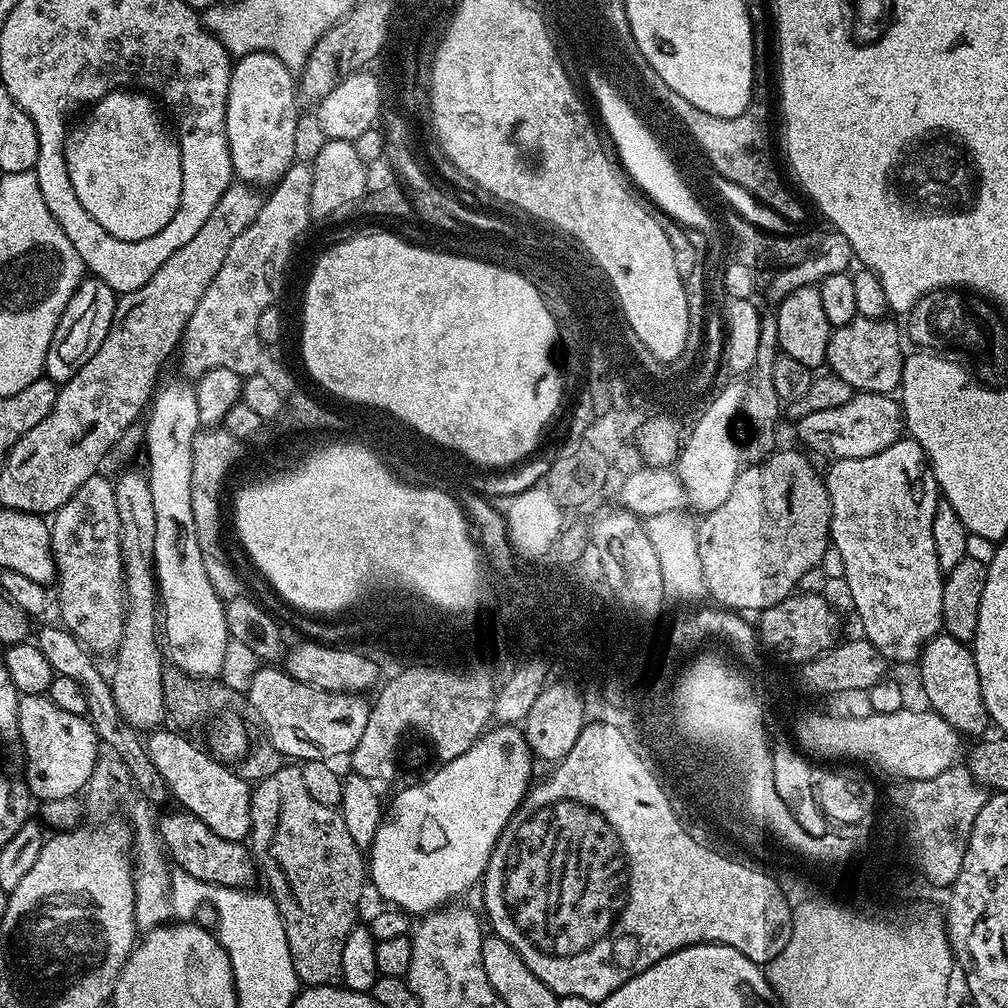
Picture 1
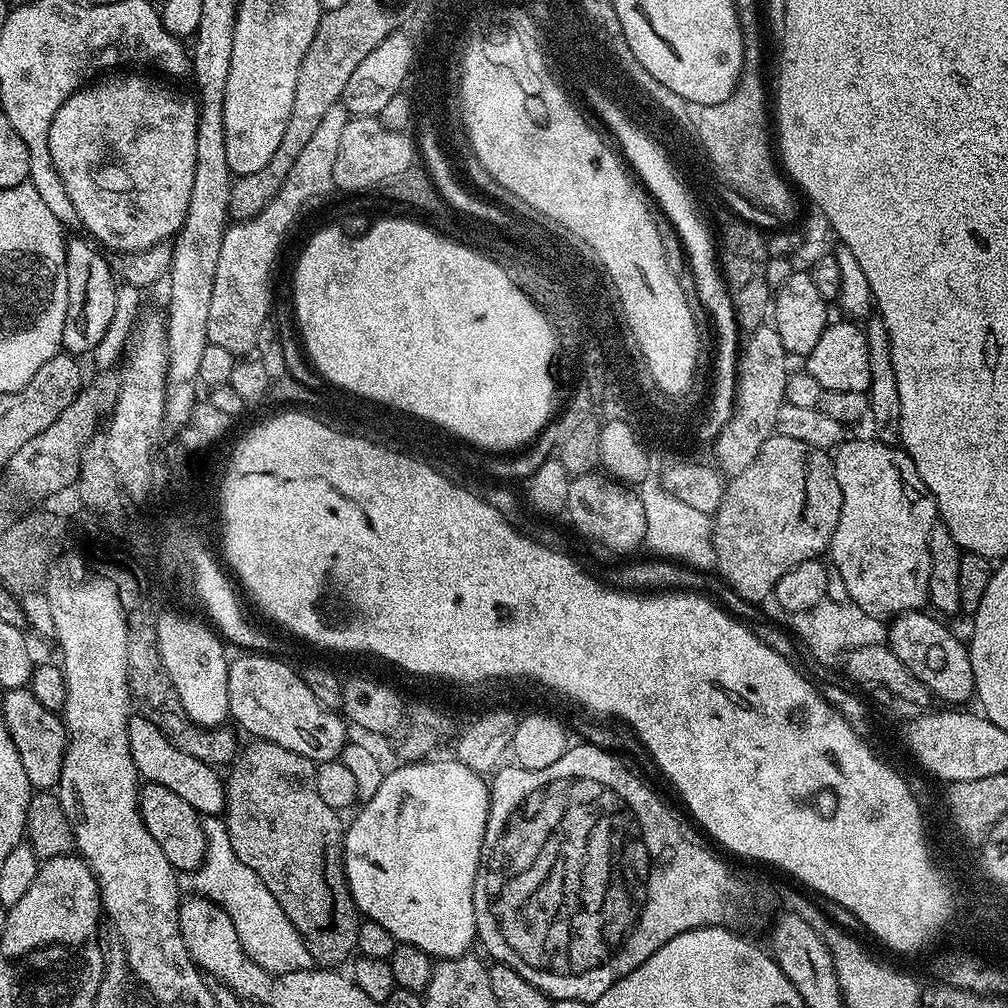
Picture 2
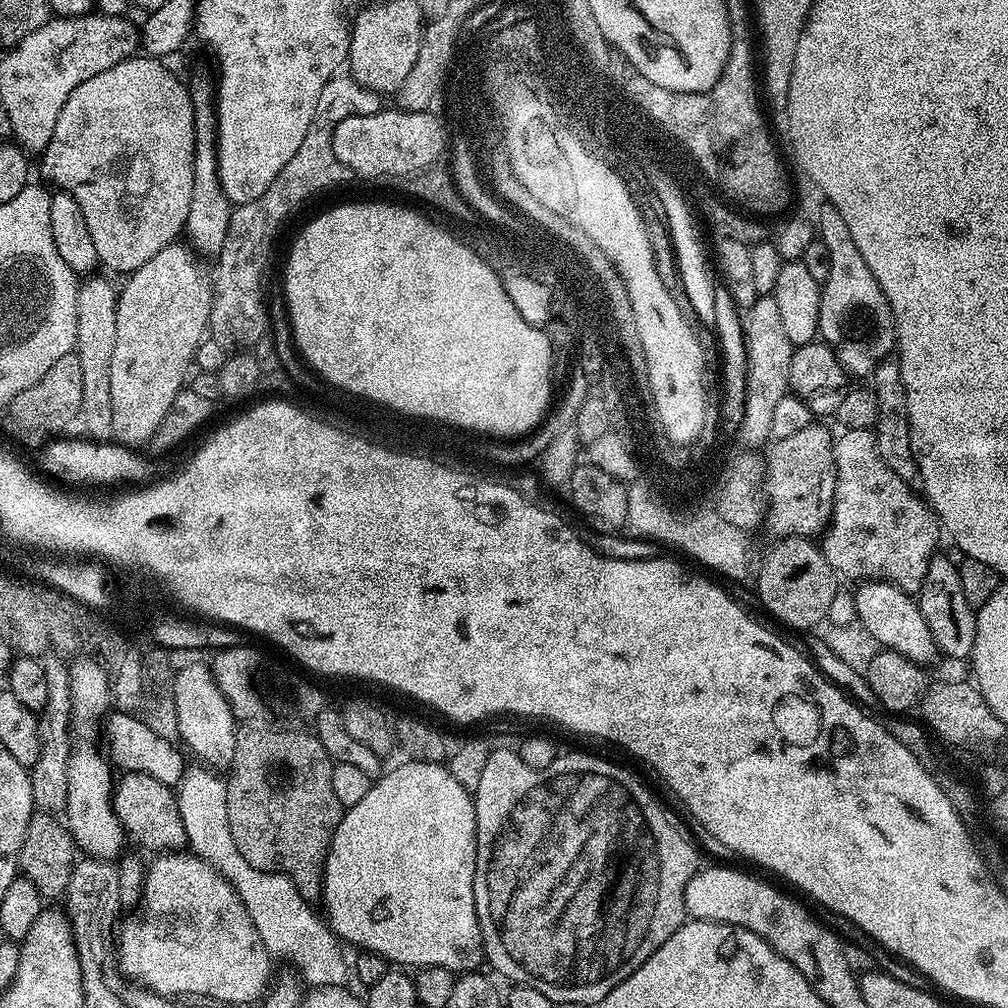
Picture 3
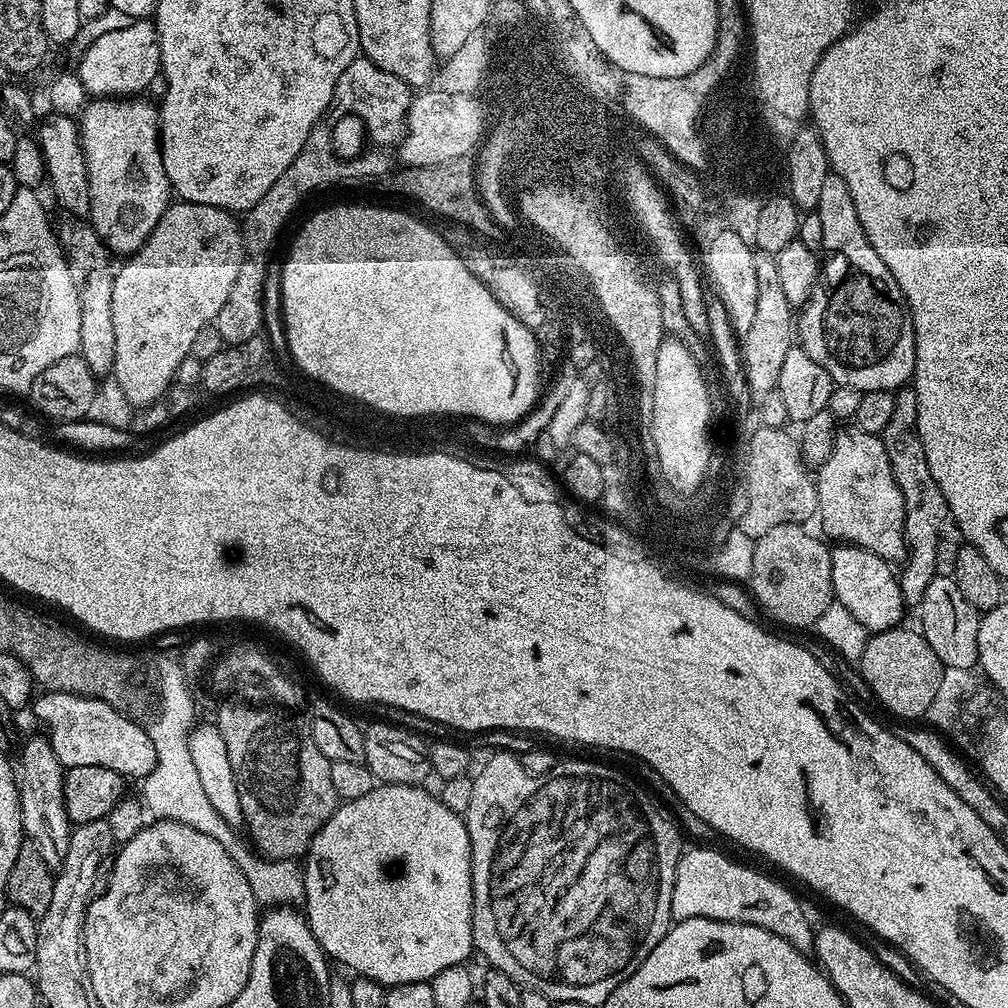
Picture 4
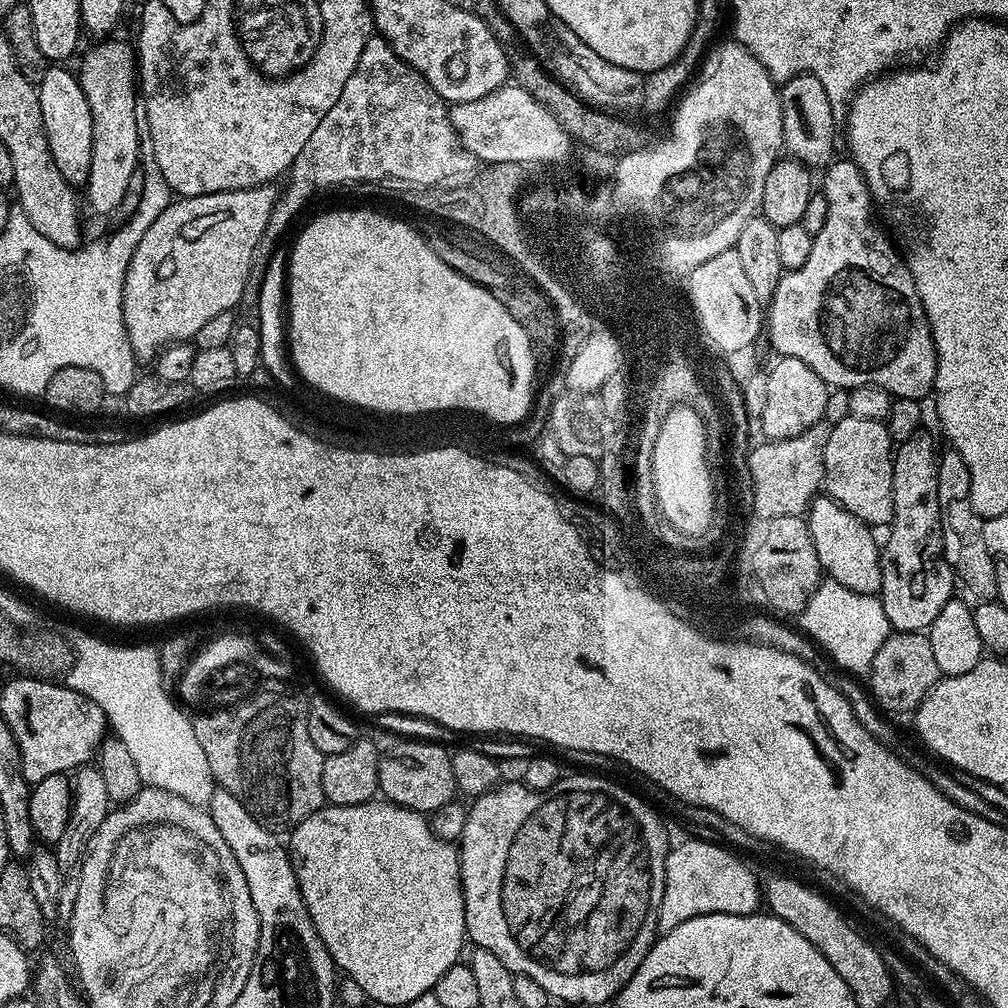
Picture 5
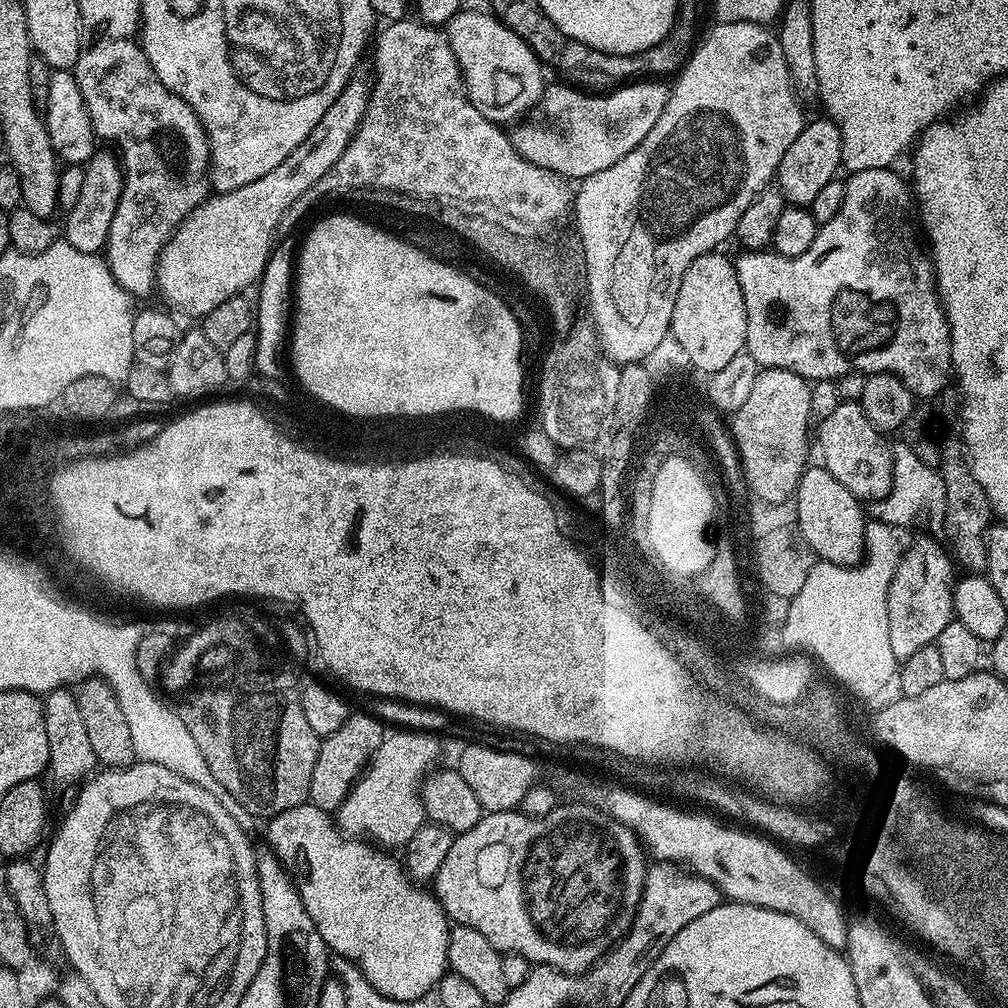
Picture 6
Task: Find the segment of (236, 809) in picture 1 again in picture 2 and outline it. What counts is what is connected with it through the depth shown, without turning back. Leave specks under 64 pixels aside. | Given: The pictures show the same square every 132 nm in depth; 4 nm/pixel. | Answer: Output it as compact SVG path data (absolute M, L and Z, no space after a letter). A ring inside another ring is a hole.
M133 715L128 721L128 737L130 738L130 754L134 758L136 771L147 783L161 784L166 790L174 790L201 817L220 816L226 808L226 784L213 765L194 758L194 754L186 754L186 750L178 750L145 716Z

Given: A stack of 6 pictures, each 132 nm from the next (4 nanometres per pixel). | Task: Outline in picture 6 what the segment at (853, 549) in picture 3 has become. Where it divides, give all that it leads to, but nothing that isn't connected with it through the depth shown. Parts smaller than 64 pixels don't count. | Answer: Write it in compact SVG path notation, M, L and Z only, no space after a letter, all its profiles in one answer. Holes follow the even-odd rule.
M841 400L826 418L819 421L820 427L820 456L822 467L850 494L854 494L861 502L881 500L892 485L892 444L889 437L879 432L866 418L866 410L862 410L859 402L854 400Z

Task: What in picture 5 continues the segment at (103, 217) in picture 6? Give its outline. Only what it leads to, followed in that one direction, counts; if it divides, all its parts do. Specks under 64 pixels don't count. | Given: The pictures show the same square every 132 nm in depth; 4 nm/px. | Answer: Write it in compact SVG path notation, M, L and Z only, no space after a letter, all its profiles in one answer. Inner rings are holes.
M110 38L107 40L99 41L98 45L94 48L90 49L84 56L80 68L77 69L77 76L79 78L79 84L82 86L83 94L86 95L86 100L90 105L90 112L91 112L91 125L93 127L93 141L91 142L91 162L90 162L90 176L87 179L87 182L84 186L84 191L86 191L86 202L84 198L84 204L96 214L106 214L114 209L116 209L125 198L128 188L130 186L130 180L134 174L134 170L139 167L140 164L140 136L142 140L142 130L138 128L138 122L140 123L140 112L138 109L138 88L136 85L136 55L135 49L133 45L128 41L122 42L120 40L112 40L116 38Z

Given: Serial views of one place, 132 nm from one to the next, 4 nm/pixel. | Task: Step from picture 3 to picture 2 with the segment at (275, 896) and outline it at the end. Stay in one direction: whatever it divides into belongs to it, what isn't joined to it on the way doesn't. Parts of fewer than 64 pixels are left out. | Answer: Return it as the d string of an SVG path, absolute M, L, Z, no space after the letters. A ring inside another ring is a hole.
M205 816L203 822L206 838L204 863L196 871L185 873L181 889L222 906L222 910L230 914L230 922L234 922L234 930L238 930L238 938L246 954L265 972L281 976L313 967L314 961L310 950L306 950L306 942L300 937L294 922L290 922L286 910L278 906L278 898L270 894L258 873L250 870L250 866L234 854L227 823L220 816Z

